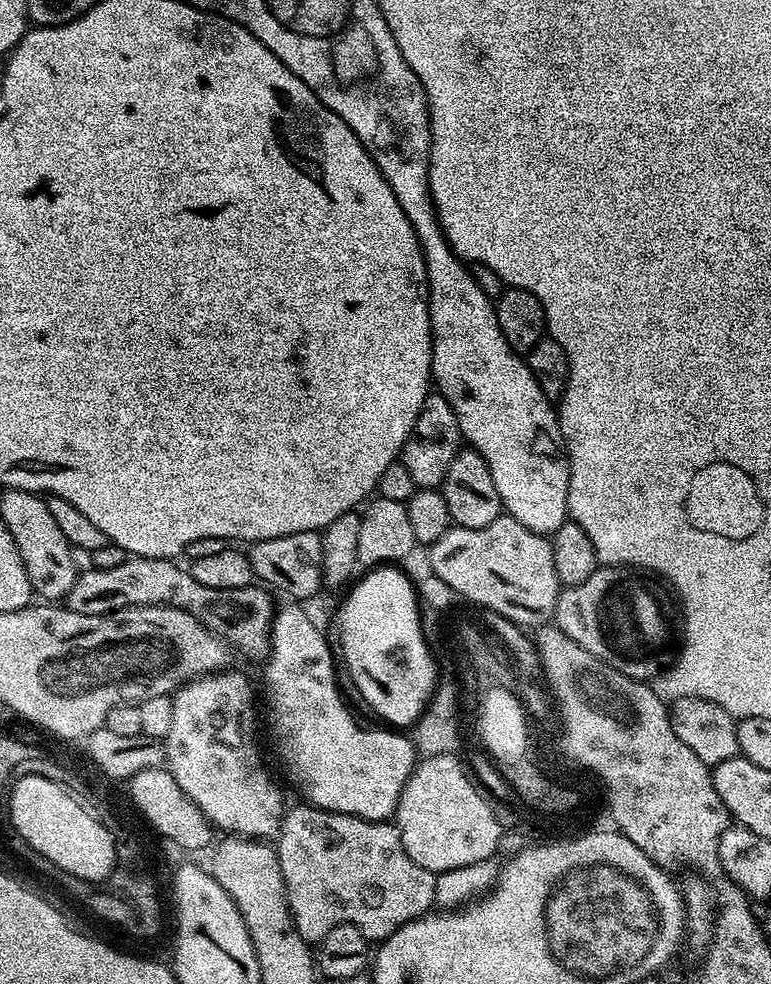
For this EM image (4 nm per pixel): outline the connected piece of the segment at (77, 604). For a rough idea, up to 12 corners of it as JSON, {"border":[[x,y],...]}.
{"border":[[134,556],[77,575],[66,607],[186,610],[233,653],[263,661],[273,593],[210,590],[172,560]]}

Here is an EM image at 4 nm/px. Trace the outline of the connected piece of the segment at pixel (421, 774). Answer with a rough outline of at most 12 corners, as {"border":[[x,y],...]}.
{"border":[[455,755],[424,756],[394,817],[437,874],[494,838],[491,808]]}

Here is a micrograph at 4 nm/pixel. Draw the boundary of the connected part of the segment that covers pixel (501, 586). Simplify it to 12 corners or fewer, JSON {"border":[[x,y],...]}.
{"border":[[501,514],[427,545],[469,605],[521,626],[555,613],[552,541]]}

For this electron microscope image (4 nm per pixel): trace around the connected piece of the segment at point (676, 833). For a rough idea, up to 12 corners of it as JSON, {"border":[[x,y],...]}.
{"border":[[534,632],[567,747],[665,870],[720,872],[730,817],[651,683]]}

